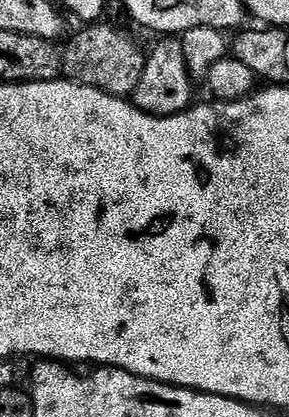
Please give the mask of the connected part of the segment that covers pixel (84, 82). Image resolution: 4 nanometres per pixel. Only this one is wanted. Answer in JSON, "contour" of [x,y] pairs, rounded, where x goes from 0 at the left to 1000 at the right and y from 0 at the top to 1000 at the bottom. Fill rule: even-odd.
{"contour":[[[308,58],[242,96],[204,137],[221,175],[284,206],[325,206],[394,235],[443,237],[457,228],[481,187],[495,177],[505,132],[433,82],[415,82],[391,62]]]}

